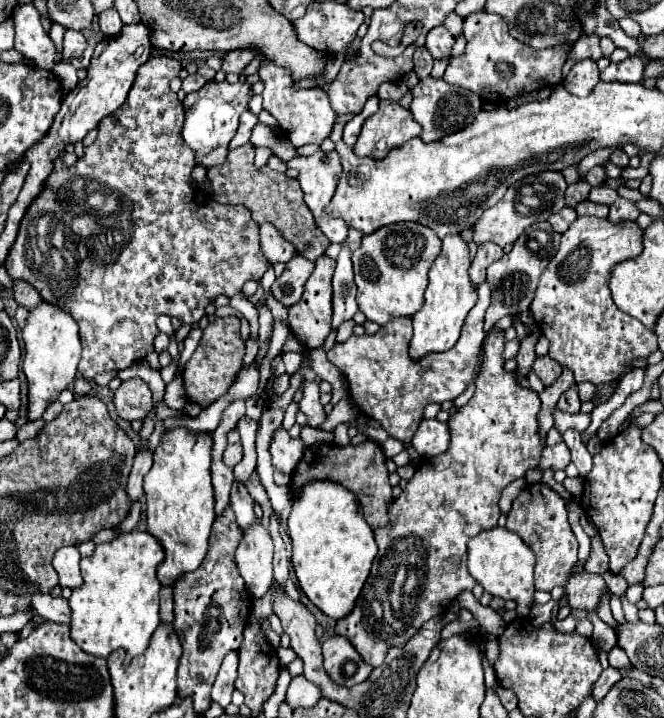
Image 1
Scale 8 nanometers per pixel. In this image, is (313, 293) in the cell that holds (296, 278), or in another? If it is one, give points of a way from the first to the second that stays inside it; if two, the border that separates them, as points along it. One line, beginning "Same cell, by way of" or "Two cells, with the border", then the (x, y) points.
Two cells, with the border (288, 309), (300, 301), (306, 282), (314, 271), (314, 262)

